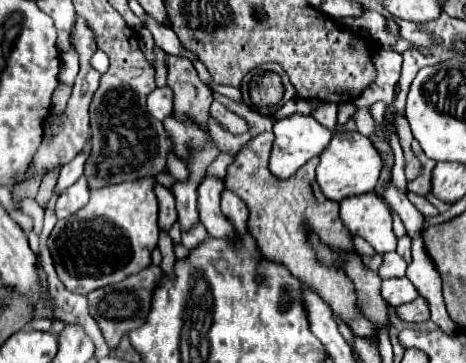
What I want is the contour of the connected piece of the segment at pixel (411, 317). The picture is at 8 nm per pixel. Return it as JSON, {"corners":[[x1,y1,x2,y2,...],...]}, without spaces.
{"corners":[[416,298,414,302,408,302,408,304,402,304,398,308,398,314,402,320,406,322,424,322,424,320,430,320,430,306,426,302,426,298]]}

